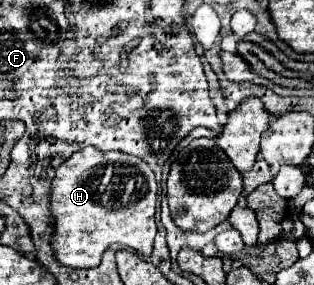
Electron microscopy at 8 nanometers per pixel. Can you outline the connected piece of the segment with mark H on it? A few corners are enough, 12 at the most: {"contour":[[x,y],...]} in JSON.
{"contour":[[91,146],[49,186],[57,262],[149,256],[155,174]]}

